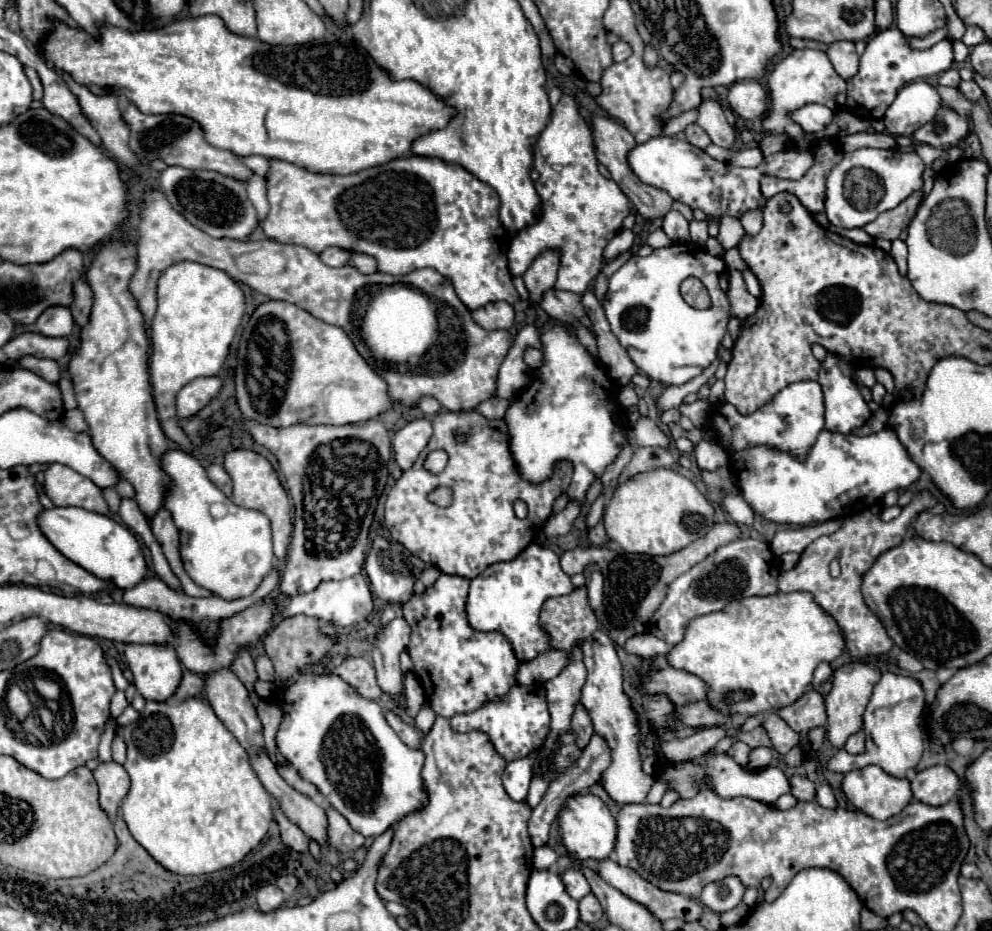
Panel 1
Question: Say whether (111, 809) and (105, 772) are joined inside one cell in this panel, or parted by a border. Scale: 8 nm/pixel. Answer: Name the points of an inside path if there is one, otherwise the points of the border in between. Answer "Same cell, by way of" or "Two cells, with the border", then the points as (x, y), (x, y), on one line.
Same cell, by way of (113, 804)

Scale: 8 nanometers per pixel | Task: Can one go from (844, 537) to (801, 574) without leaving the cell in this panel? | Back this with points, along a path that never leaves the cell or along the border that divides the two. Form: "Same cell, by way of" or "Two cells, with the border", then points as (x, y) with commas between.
Same cell, by way of (824, 559)

